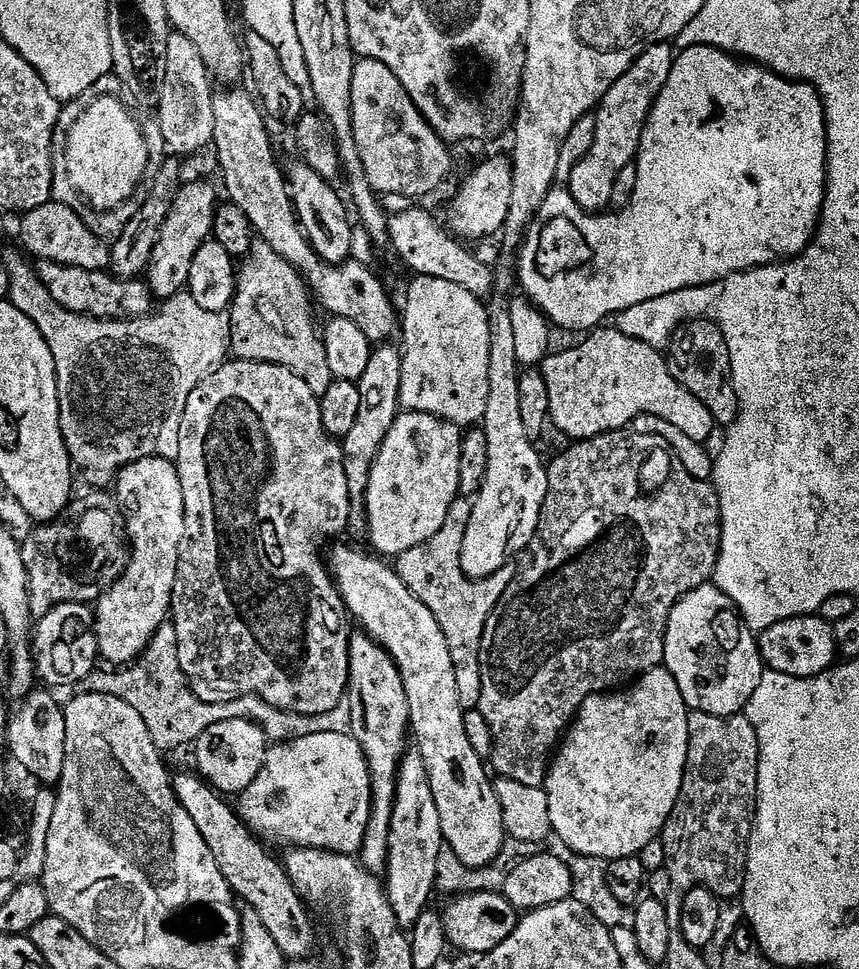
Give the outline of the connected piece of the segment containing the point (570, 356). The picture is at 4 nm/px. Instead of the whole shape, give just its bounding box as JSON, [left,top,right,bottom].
[542,326,714,444]

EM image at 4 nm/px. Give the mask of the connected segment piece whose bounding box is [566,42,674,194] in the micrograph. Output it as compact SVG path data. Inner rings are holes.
M665 42L650 44L641 52L639 58L610 86L595 109L596 129L594 130L594 146L576 163L570 178L566 182L567 191L573 194L579 192L604 192L611 194L618 174L627 164L633 163L640 151L640 139L644 133L644 123L652 112L652 106L660 97L661 90L670 78L672 61L674 59L673 45Z

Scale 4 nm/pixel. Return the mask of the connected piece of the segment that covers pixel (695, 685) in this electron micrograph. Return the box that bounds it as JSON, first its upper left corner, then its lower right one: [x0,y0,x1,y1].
[663,582,766,716]

